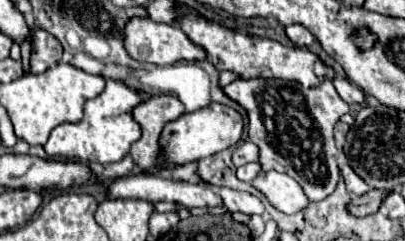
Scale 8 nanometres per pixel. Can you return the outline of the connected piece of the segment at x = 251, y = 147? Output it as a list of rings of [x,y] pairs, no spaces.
[[[245,141],[241,143],[235,151],[233,151],[233,163],[239,167],[239,165],[245,165],[249,161],[257,161],[259,159],[259,147],[251,141]]]

